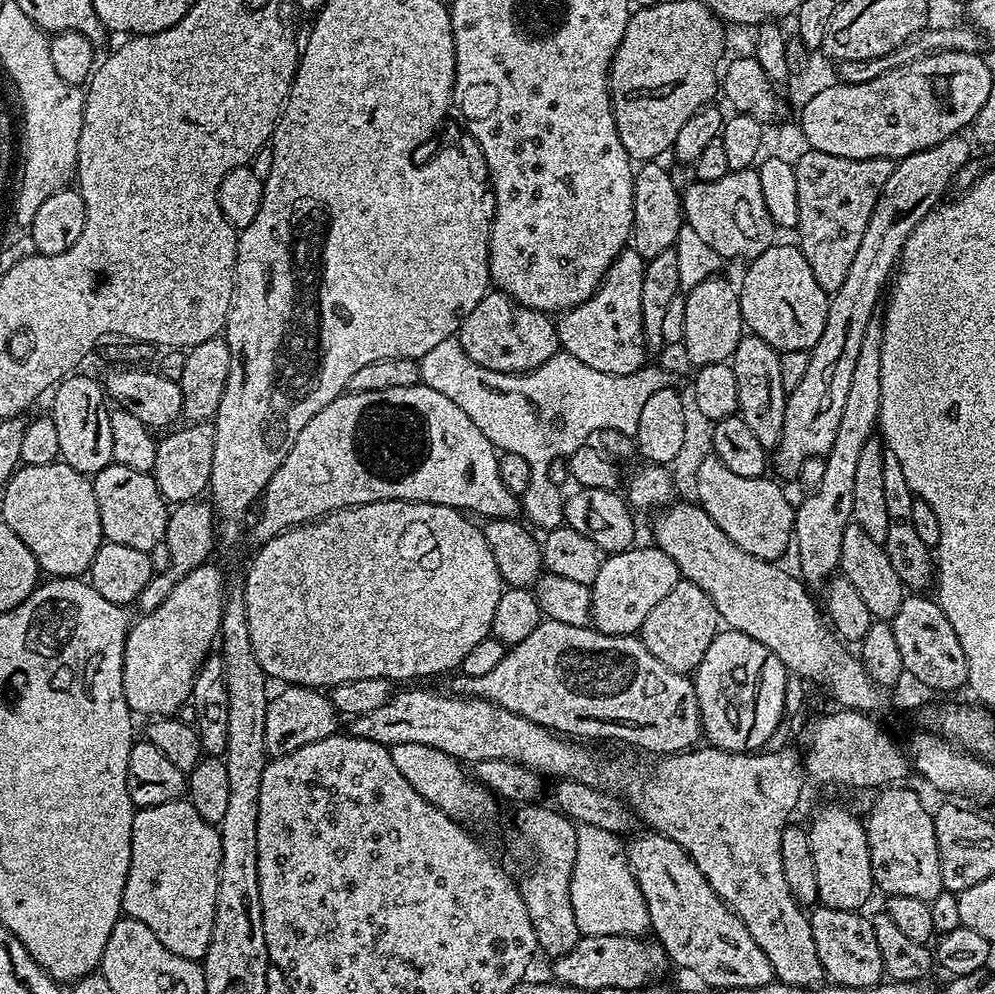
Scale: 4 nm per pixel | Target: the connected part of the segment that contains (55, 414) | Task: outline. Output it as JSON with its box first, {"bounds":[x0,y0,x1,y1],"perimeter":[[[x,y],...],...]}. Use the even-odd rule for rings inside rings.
{"bounds":[50,374,113,474],"perimeter":[[[72,374],[56,385],[52,396],[50,415],[58,429],[58,450],[60,460],[74,470],[85,474],[101,472],[107,464],[113,463],[110,442],[110,418],[112,412],[104,405],[106,393],[101,381],[88,376]]]}

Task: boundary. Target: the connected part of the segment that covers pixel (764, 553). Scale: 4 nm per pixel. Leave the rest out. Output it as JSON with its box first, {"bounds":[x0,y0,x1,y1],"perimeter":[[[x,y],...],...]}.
{"bounds":[697,454,796,562],"perimeter":[[[709,454],[698,469],[697,501],[734,546],[746,550],[746,554],[754,558],[776,562],[793,543],[796,509],[793,501],[788,501],[775,484],[777,481],[768,479],[764,476],[742,478],[722,466],[718,457]]]}

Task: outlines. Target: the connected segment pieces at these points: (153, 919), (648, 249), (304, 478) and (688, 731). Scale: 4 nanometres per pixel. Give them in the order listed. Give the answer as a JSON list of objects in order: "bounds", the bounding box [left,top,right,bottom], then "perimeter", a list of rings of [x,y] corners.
[{"bounds":[124,799,222,961],"perimeter":[[[187,799],[141,808],[132,818],[132,853],[124,887],[124,916],[154,930],[154,938],[174,954],[203,961],[216,917],[222,862],[217,825],[208,824]]]},{"bounds":[630,162,685,260],"perimeter":[[[644,162],[635,169],[634,182],[634,222],[630,247],[643,260],[658,258],[662,250],[676,247],[679,228],[685,224],[682,192],[672,181],[672,176],[660,165],[660,162]]]},{"bounds":[252,383,522,542],"perimeter":[[[418,383],[414,386],[394,386],[394,390],[345,391],[344,395],[334,398],[334,402],[330,402],[322,410],[318,410],[318,414],[314,414],[310,418],[310,422],[306,422],[306,426],[302,426],[302,434],[298,434],[290,454],[286,454],[282,466],[278,466],[278,470],[274,470],[270,482],[264,487],[262,503],[259,505],[259,508],[261,507],[260,517],[257,518],[256,525],[252,528],[252,536],[258,540],[257,542],[265,542],[272,540],[278,534],[287,532],[289,528],[296,528],[300,524],[307,524],[314,520],[322,520],[331,512],[383,500],[413,500],[415,504],[437,504],[457,509],[465,514],[477,512],[478,515],[484,516],[483,518],[488,520],[516,518],[522,512],[522,504],[517,493],[509,490],[506,482],[502,482],[502,474],[498,474],[498,449],[492,445],[490,438],[486,438],[486,434],[482,434],[482,430],[478,430],[478,426],[474,426],[474,422],[470,422],[470,418],[466,418],[466,414],[462,414],[462,410],[458,410],[458,406],[454,406],[454,402],[450,402],[450,398],[438,394],[438,390],[430,390],[430,386]]]},{"bounds":[446,618,702,754],"perimeter":[[[544,618],[541,619],[540,625],[534,630],[534,634],[529,634],[525,640],[511,645],[505,651],[504,657],[498,662],[498,666],[494,666],[494,670],[490,670],[490,674],[478,674],[477,676],[456,674],[452,678],[453,680],[446,685],[449,693],[462,697],[473,696],[474,698],[489,700],[506,710],[510,710],[514,714],[522,714],[522,718],[530,718],[530,722],[534,722],[538,726],[551,728],[553,733],[563,734],[568,738],[584,738],[580,736],[589,736],[592,740],[621,740],[624,744],[633,744],[636,748],[645,748],[648,752],[656,752],[652,754],[686,752],[693,746],[699,745],[702,740],[700,707],[698,706],[698,694],[696,693],[695,683],[685,673],[675,672],[666,666],[662,666],[662,662],[658,662],[658,658],[654,658],[654,654],[650,654],[650,650],[646,650],[646,646],[640,641],[639,635],[636,634],[630,636],[602,634],[591,626],[586,628],[582,626],[566,626],[566,622],[554,622],[553,620]]]}]

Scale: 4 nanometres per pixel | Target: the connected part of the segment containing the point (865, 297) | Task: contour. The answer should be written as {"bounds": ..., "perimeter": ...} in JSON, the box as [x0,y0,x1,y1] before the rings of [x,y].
{"bounds":[770,134,973,481],"perimeter":[[[957,134],[926,150],[918,150],[905,156],[903,160],[895,161],[890,178],[886,178],[886,186],[882,186],[882,194],[874,206],[874,214],[870,214],[870,222],[866,222],[866,234],[862,234],[858,254],[854,254],[854,262],[850,262],[850,270],[842,286],[838,286],[838,290],[828,301],[826,330],[810,350],[806,378],[802,378],[802,382],[793,392],[787,393],[782,438],[770,456],[770,464],[773,469],[776,467],[777,477],[785,476],[786,479],[795,481],[807,460],[818,460],[827,456],[830,448],[834,446],[834,438],[838,435],[838,422],[842,418],[842,409],[846,406],[846,393],[850,390],[850,378],[854,375],[854,361],[858,359],[858,350],[862,350],[862,334],[866,334],[866,322],[870,322],[870,318],[877,315],[876,303],[879,302],[880,295],[882,300],[893,279],[894,269],[899,265],[900,257],[904,255],[904,247],[910,234],[914,234],[917,226],[947,197],[944,195],[947,194],[948,187],[953,187],[956,175],[973,159],[973,145],[968,145],[964,138],[963,135]]]}

